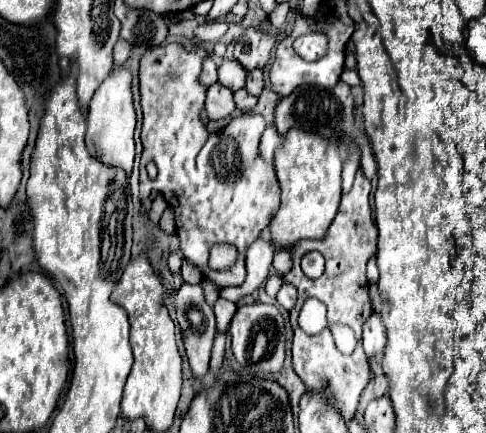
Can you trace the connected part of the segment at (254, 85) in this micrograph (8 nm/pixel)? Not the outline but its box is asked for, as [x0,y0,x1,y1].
[245,69,263,97]

